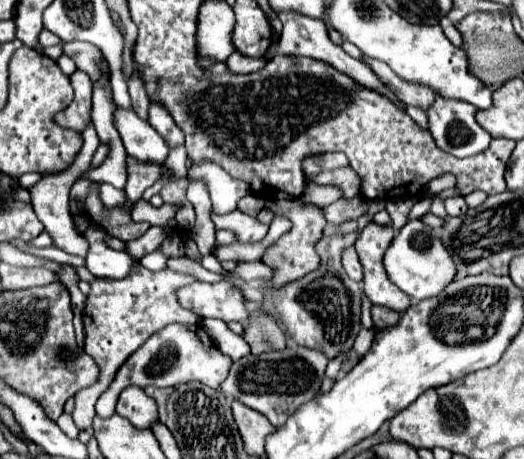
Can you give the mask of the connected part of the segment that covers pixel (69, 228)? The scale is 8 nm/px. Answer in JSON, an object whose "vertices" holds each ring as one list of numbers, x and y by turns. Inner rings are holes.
{"vertices":[[92,122,84,128,82,136,84,136,84,146,82,146,78,158,74,160,74,164,72,164,70,168,66,168,64,172,58,172,58,174,44,176,44,178,40,178,34,186,28,188,28,192,30,192,30,204,32,204,32,208,34,208,36,216,38,216,38,220,44,224,44,230,52,236,54,244,56,244,58,248,62,248,64,252,68,252,68,254,78,254,78,256,84,256,84,254,88,252,88,242,86,242,86,238,78,232,78,228,76,228,76,224,74,224,74,218,72,218,70,208,68,208,68,192,70,192,70,186,72,186,86,170,90,170,92,154,96,152,96,146,100,144,98,134,96,134,96,128,94,128]]}

